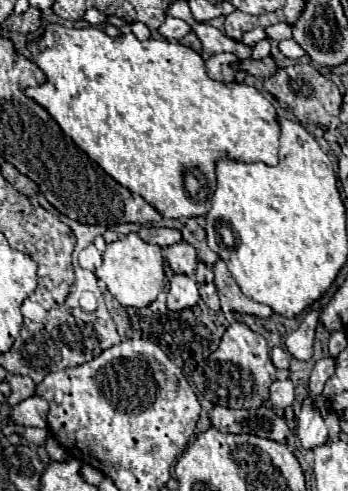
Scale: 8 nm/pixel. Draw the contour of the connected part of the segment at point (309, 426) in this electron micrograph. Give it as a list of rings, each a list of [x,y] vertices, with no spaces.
[[[310,398],[304,400],[302,412],[298,416],[298,438],[304,448],[314,450],[318,446],[324,446],[328,442],[328,428],[320,416],[318,410],[310,406]]]

